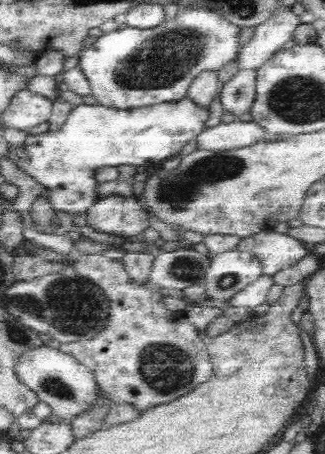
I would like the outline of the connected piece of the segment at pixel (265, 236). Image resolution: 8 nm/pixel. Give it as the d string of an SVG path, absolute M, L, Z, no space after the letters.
M273 230L259 231L253 236L241 239L236 249L257 258L262 274L269 276L299 262L309 253L300 240Z

